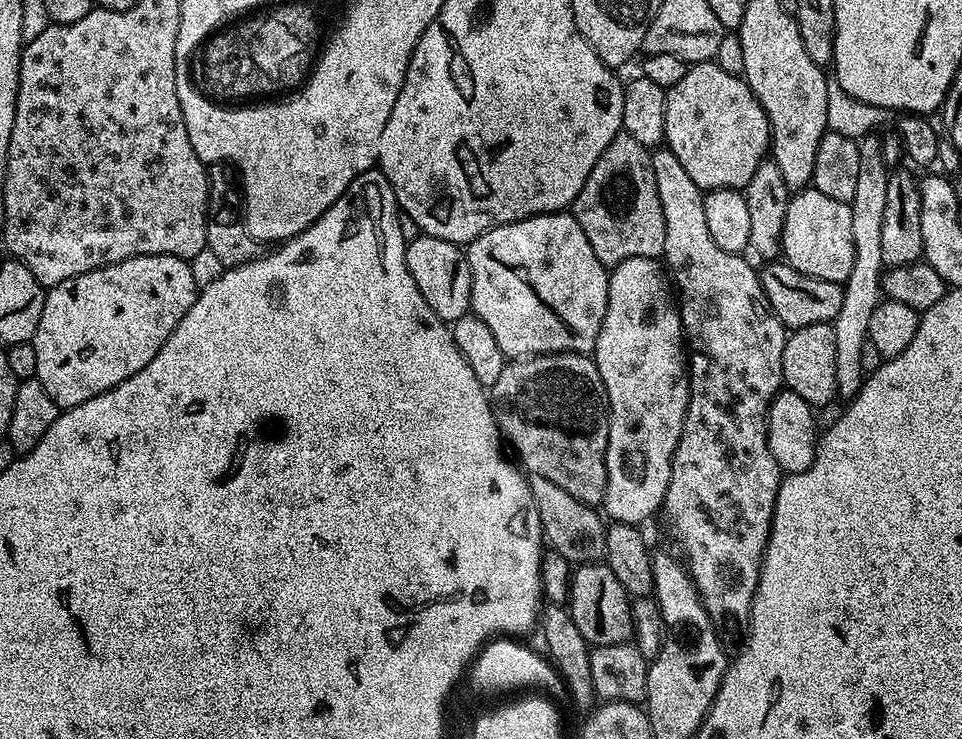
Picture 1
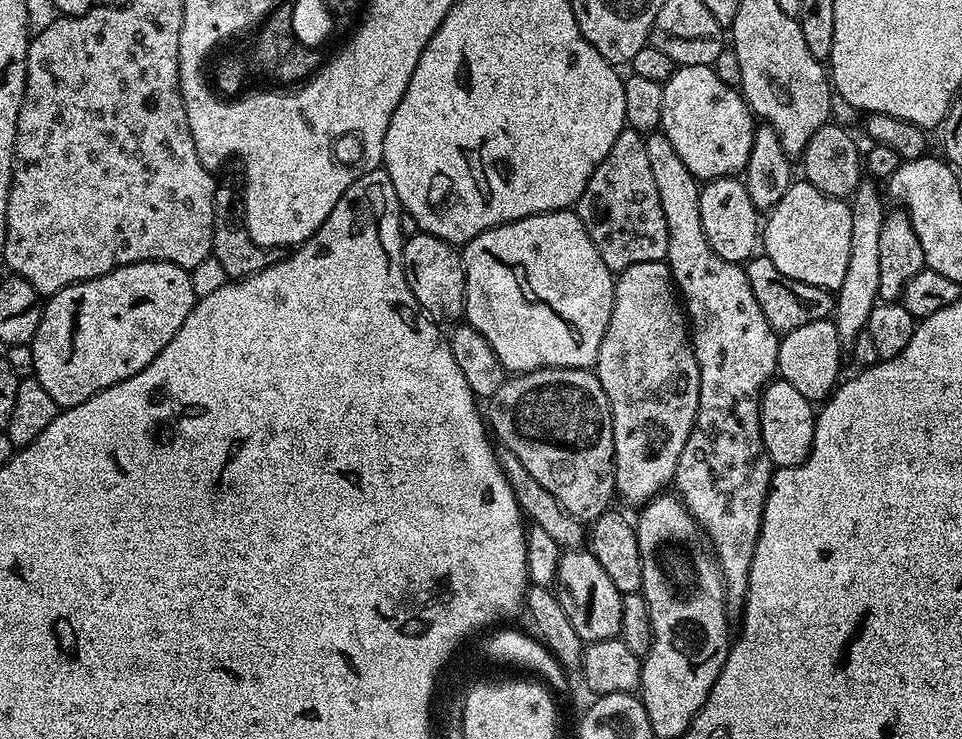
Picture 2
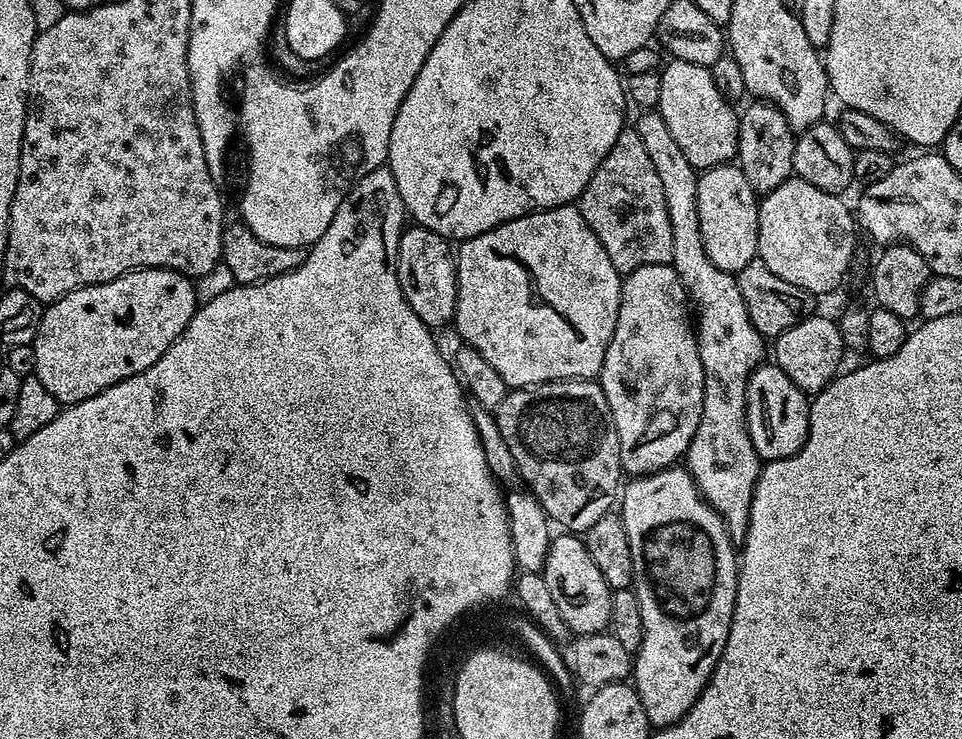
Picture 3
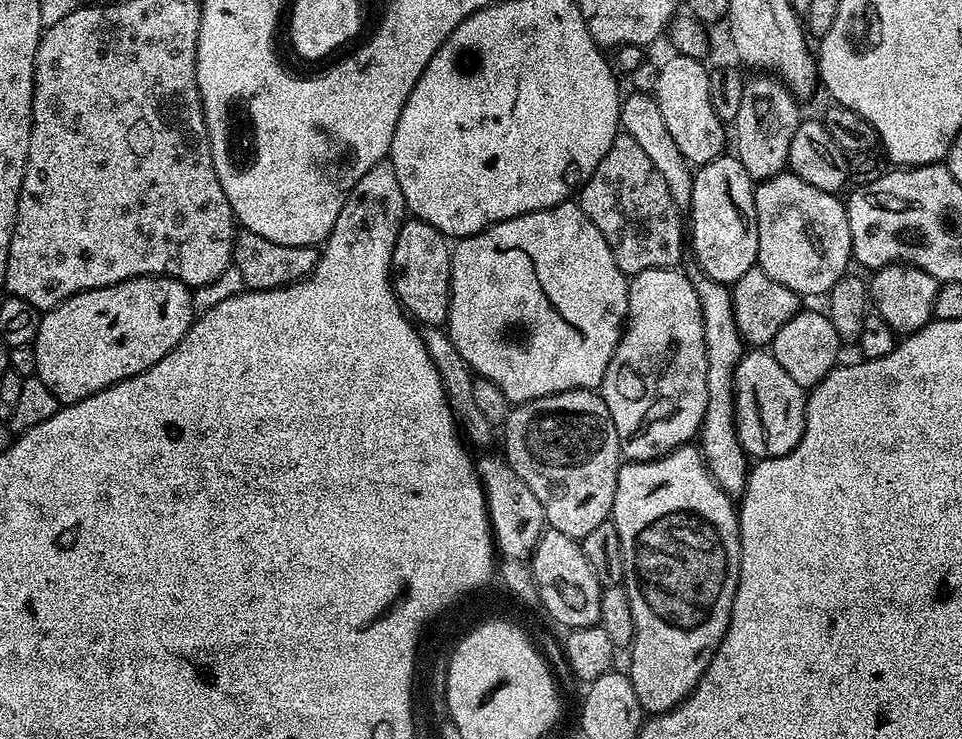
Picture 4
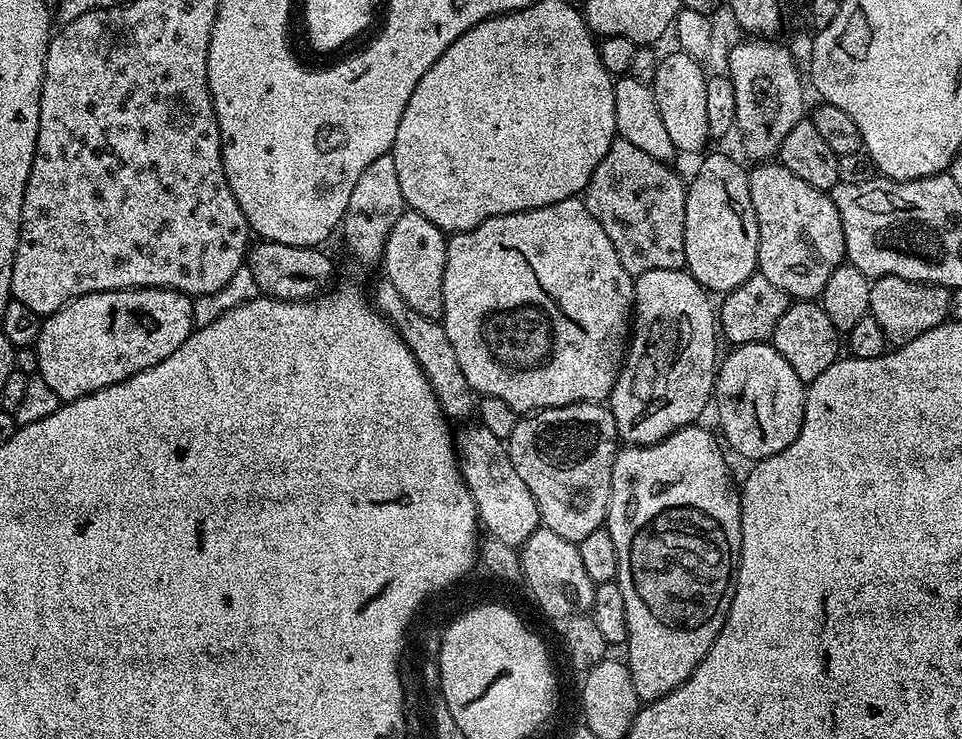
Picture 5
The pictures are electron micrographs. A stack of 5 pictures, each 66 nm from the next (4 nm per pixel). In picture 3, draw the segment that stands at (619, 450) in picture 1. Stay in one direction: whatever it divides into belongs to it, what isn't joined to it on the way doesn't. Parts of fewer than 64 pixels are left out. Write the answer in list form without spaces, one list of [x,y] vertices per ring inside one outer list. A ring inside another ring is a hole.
[[[671,264],[658,266],[638,266],[638,270],[627,273],[620,286],[620,305],[618,306],[618,322],[614,326],[614,334],[610,338],[610,346],[606,346],[606,358],[602,362],[602,370],[598,377],[600,389],[606,394],[606,402],[610,406],[610,414],[614,418],[614,426],[618,430],[620,443],[620,467],[629,477],[649,476],[652,472],[661,472],[664,468],[673,467],[676,460],[687,453],[690,442],[698,430],[698,422],[702,418],[702,398],[704,397],[704,371],[702,358],[696,345],[696,329],[690,323],[690,297],[678,274]]]

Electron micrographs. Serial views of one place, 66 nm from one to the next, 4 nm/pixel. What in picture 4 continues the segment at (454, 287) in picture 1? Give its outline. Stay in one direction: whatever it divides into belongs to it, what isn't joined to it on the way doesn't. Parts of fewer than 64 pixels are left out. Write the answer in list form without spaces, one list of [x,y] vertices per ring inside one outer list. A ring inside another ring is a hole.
[[[415,218],[405,219],[398,230],[398,238],[394,242],[394,254],[392,255],[392,287],[396,290],[396,297],[400,300],[400,306],[413,321],[424,326],[444,326],[448,323],[448,311],[450,310],[450,274],[452,273],[452,248],[449,237],[444,236],[437,228]]]

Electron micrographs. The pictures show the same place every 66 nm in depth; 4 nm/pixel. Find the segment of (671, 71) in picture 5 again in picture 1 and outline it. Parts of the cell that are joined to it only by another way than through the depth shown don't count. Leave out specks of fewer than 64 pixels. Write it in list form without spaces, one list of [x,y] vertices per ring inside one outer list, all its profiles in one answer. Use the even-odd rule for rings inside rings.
[[[714,62],[693,63],[682,78],[682,82],[678,82],[672,88],[667,89],[666,95],[668,97],[668,101],[666,102],[666,130],[664,131],[666,147],[672,151],[674,158],[678,158],[678,162],[682,162],[686,174],[690,174],[690,178],[702,190],[711,190],[714,188],[738,188],[743,190],[750,182],[750,178],[758,170],[758,166],[765,163],[766,157],[770,152],[770,141],[772,138],[772,131],[768,129],[766,114],[762,110],[758,98],[754,98],[754,94],[746,81],[740,76],[726,74],[726,70],[722,70]]]

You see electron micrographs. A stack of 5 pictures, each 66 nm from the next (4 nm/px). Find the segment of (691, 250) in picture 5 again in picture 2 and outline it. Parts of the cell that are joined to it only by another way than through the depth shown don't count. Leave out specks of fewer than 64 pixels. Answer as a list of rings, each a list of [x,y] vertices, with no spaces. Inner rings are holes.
[[[719,176],[717,180],[709,180],[700,190],[700,221],[706,234],[706,242],[718,254],[718,258],[726,258],[726,262],[743,265],[757,255],[758,245],[762,240],[762,220],[754,202],[750,202],[750,194],[746,190],[743,179],[736,176]]]

